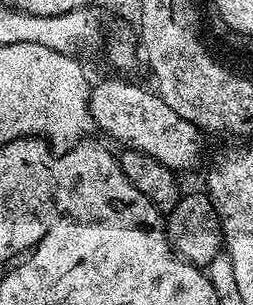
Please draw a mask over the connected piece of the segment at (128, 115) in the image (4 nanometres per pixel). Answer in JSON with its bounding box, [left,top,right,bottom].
[89,80,205,174]

